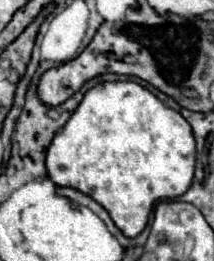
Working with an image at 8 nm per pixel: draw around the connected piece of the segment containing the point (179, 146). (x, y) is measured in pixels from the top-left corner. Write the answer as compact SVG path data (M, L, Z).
M105 82L91 88L61 132L47 148L47 174L57 186L69 186L97 200L111 216L115 226L135 238L149 220L159 200L177 198L187 192L195 168L195 138L191 126L177 110L167 108L153 92L137 82Z

